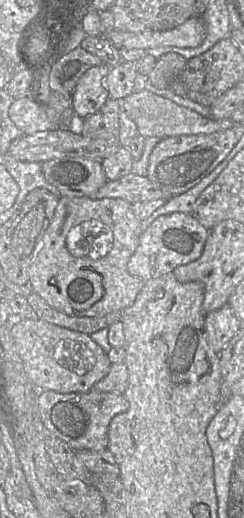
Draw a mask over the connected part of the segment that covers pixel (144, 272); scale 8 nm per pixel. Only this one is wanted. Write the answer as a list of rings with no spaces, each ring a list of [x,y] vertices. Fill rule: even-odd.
[[[191,213],[161,215],[142,232],[139,244],[128,261],[128,272],[143,281],[173,272],[176,267],[201,256],[208,234],[209,230]]]

